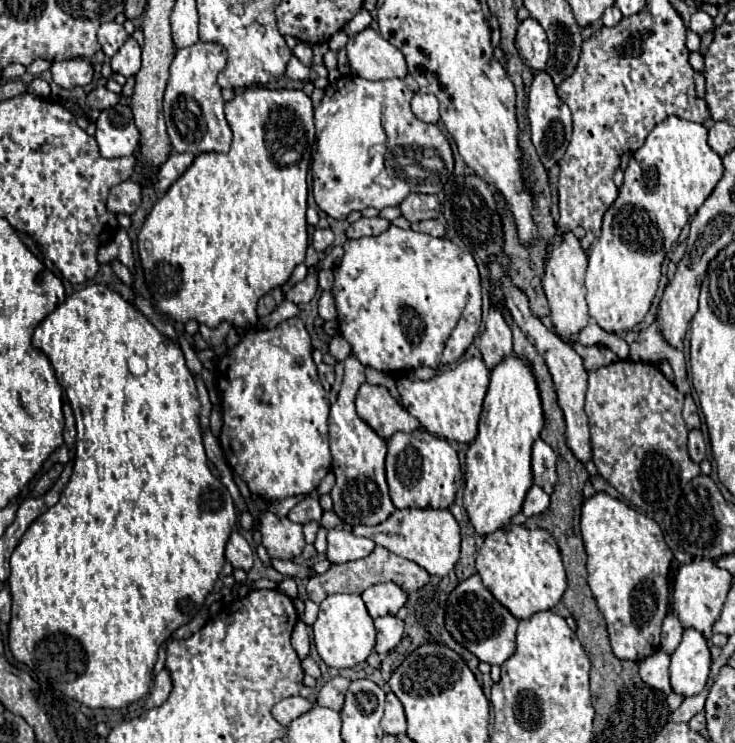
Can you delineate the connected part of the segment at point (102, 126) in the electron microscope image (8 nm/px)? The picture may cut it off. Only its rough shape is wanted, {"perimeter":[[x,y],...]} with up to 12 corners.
{"perimeter":[[125,104],[107,108],[95,132],[103,158],[133,156],[139,130]]}

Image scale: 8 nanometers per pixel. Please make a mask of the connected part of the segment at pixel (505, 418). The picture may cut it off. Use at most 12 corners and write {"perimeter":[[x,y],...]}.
{"perimeter":[[491,370],[463,506],[477,534],[507,526],[533,486],[543,428],[533,370]]}

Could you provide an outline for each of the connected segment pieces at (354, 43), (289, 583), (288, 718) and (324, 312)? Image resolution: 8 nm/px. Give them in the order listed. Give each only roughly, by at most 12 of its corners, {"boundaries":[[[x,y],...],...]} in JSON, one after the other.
{"boundaries":[[[365,28],[347,42],[353,74],[405,78],[403,54]],[[286,577],[278,590],[295,599],[297,584],[292,577]],[[301,696],[285,698],[273,708],[279,724],[289,726],[315,704]],[[323,292],[319,298],[319,316],[335,320],[337,310],[333,296]]]}

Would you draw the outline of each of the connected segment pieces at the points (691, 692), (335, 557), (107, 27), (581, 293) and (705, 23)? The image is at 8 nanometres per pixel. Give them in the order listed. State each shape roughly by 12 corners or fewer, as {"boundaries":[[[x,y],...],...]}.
{"boundaries":[[[685,630],[671,656],[671,690],[697,696],[711,654],[697,630]],[[341,528],[327,530],[327,560],[365,558],[375,548]],[[105,22],[97,40],[109,58],[125,44],[125,28]],[[563,234],[545,264],[551,322],[565,344],[587,326],[587,256]],[[697,10],[689,28],[701,36],[713,28],[713,18]]]}

